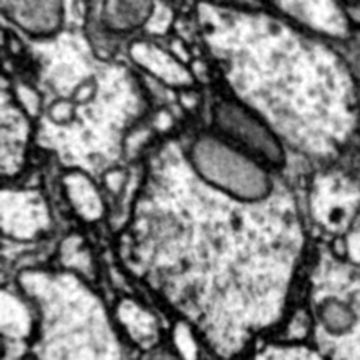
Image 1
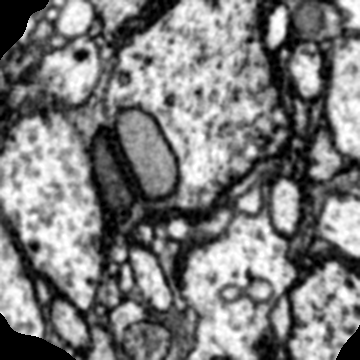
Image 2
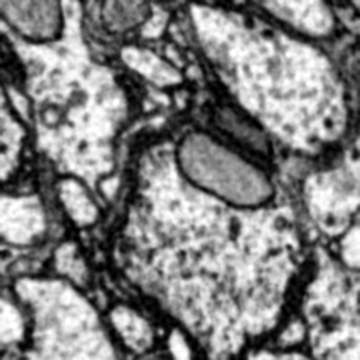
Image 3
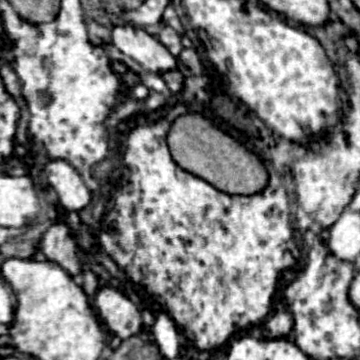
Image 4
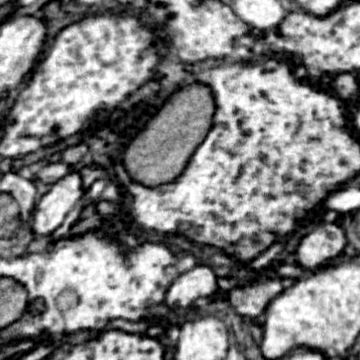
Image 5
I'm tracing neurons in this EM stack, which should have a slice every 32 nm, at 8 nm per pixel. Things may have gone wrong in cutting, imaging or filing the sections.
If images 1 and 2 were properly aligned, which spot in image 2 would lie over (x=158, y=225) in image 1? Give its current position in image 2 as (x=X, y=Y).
(x=237, y=141)

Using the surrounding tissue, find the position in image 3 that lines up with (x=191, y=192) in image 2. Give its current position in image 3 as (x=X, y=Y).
(x=164, y=162)

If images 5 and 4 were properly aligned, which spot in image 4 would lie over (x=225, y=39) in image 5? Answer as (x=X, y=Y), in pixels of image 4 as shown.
(x=317, y=201)

